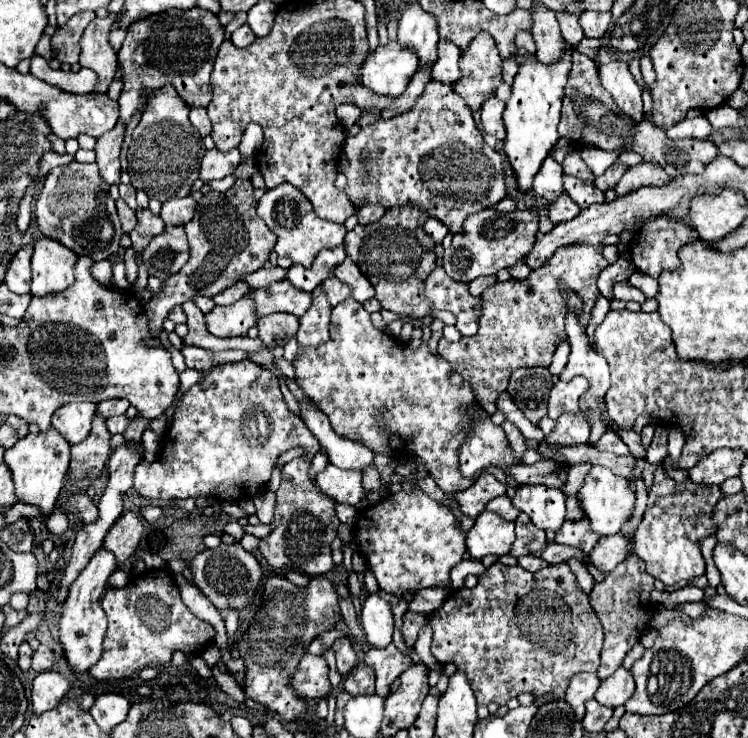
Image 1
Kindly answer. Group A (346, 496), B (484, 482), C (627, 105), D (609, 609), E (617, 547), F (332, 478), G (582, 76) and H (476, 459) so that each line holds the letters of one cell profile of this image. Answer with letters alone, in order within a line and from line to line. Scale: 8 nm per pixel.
A F
B
C
D
E
G
H

